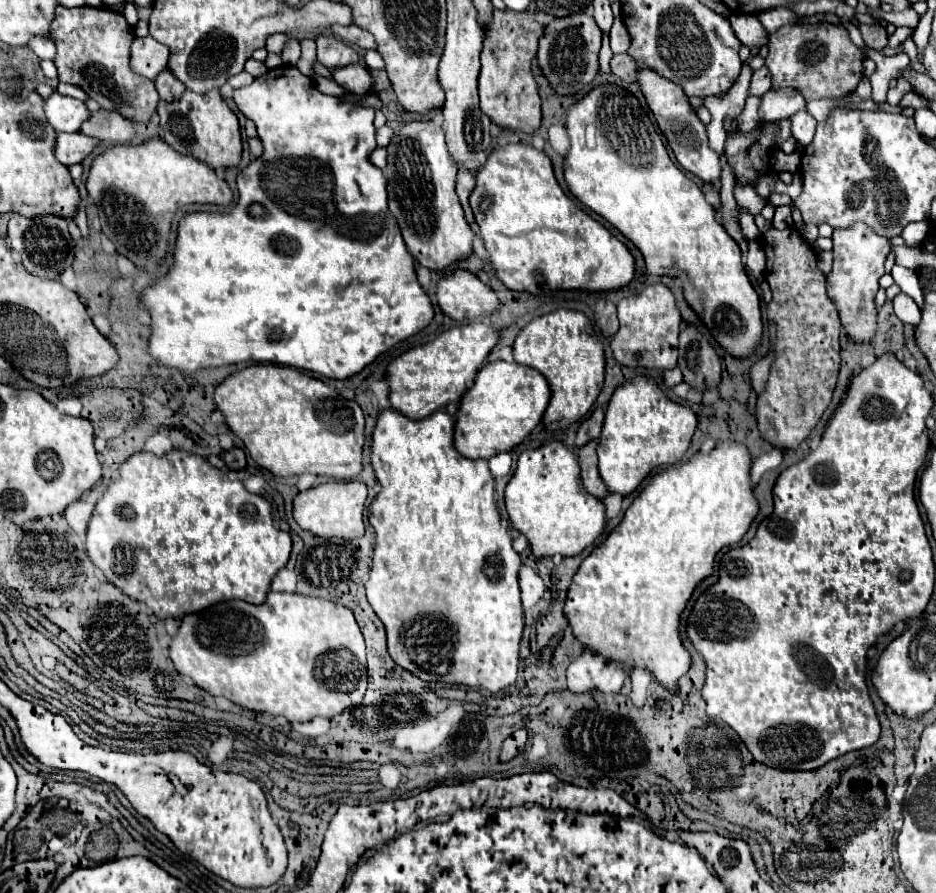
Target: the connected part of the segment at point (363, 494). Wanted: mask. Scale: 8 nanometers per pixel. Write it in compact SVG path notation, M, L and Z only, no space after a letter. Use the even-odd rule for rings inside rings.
M327 481L297 493L293 501L293 519L301 529L317 537L355 539L361 537L365 531L363 525L365 499L367 499L367 487L361 481Z

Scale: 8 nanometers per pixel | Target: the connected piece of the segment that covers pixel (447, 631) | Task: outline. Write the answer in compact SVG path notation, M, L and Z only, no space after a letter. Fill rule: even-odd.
M385 409L375 425L373 431L373 445L371 445L371 463L377 475L377 481L381 483L379 495L369 505L369 523L375 529L377 545L373 551L373 567L369 581L365 583L367 589L367 601L377 613L377 617L383 621L387 629L387 651L391 659L405 671L417 675L419 679L431 683L451 683L451 685L467 685L467 687L483 687L491 693L497 693L511 683L515 683L517 677L517 665L519 665L519 641L523 635L523 609L521 609L521 597L519 597L519 585L517 585L517 573L521 567L519 555L513 551L513 539L507 533L507 527L501 523L499 511L493 501L495 481L489 473L487 461L477 459L471 461L463 457L453 447L453 419L447 415L447 411L437 411L421 421L407 419L405 415L397 415L399 411Z

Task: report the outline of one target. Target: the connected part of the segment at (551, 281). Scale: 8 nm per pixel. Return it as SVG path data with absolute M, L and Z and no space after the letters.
M517 143L497 147L489 155L487 163L477 171L477 185L469 197L469 203L481 229L483 243L491 255L493 271L513 291L617 291L631 283L635 275L635 259L629 249L563 193L553 175L549 157L531 145Z

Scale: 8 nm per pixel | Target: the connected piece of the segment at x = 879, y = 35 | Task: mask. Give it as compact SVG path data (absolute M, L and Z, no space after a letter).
M859 25L859 29L861 29L865 43L871 49L881 51L881 49L887 47L887 31L881 25Z

